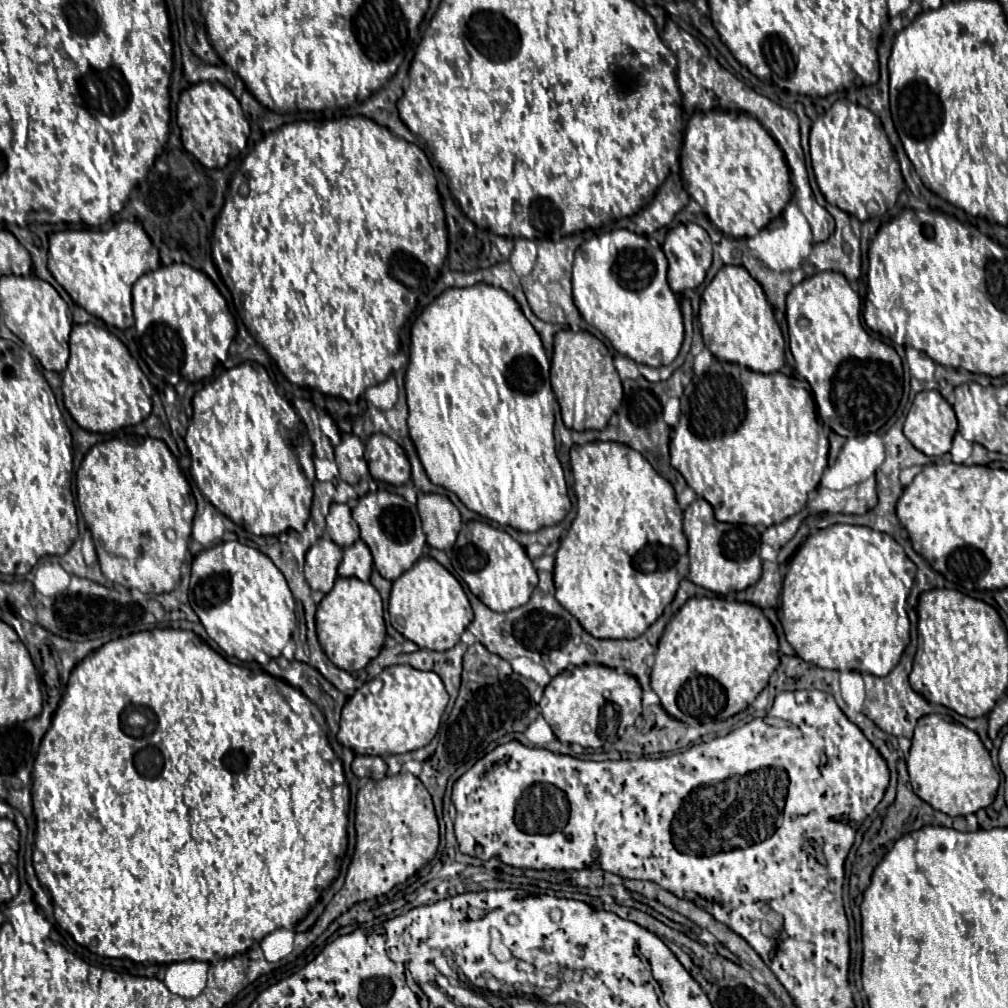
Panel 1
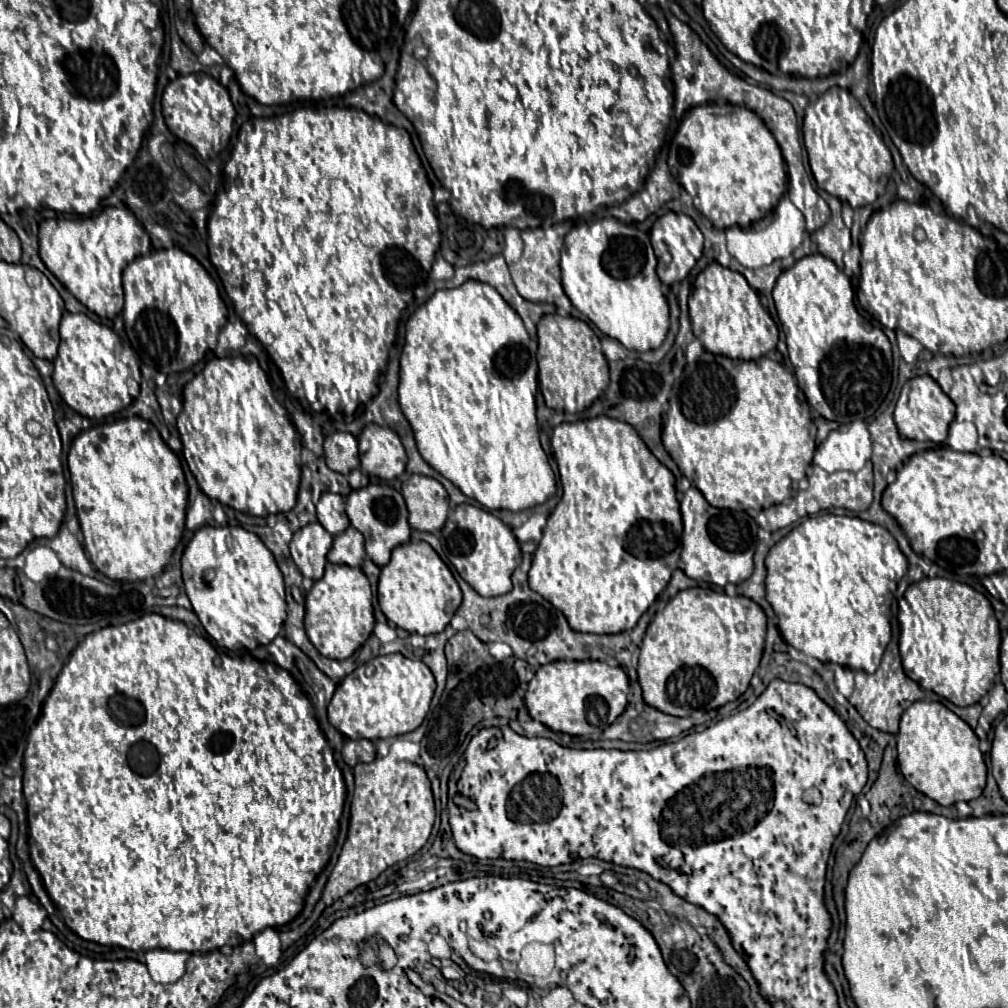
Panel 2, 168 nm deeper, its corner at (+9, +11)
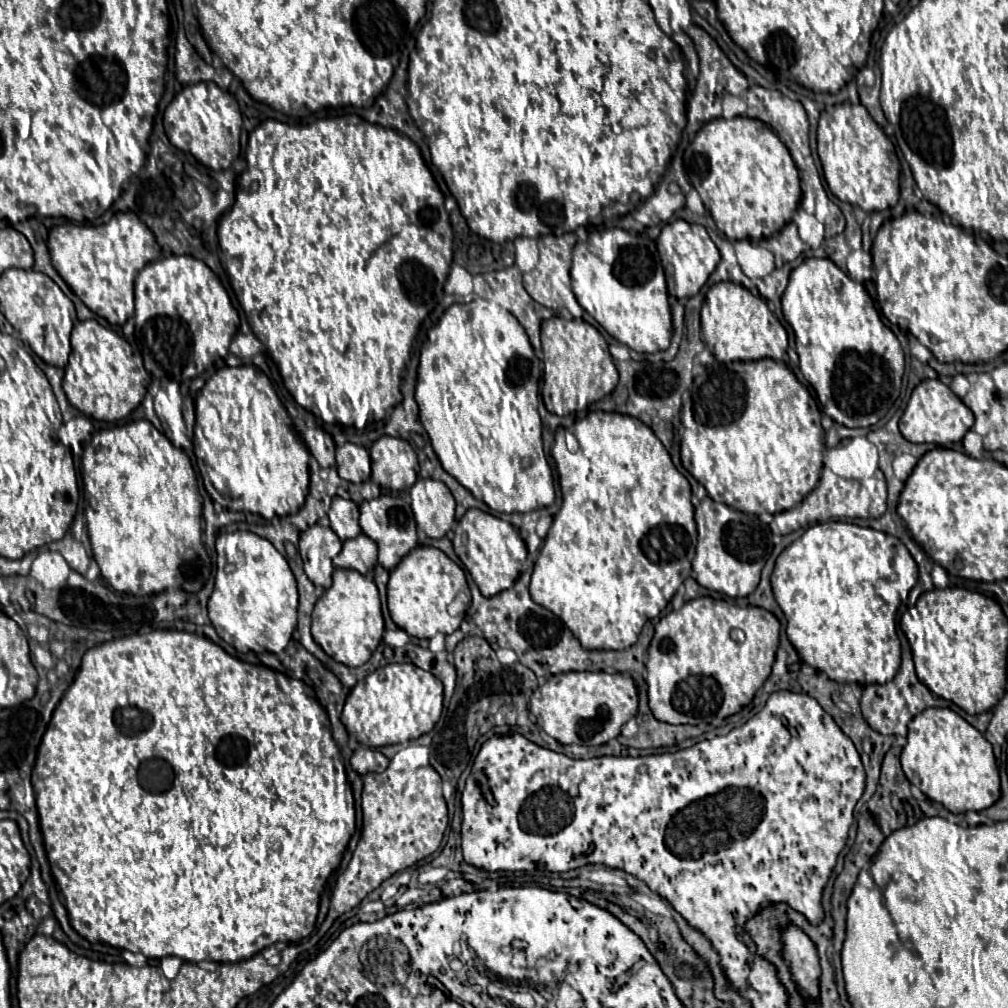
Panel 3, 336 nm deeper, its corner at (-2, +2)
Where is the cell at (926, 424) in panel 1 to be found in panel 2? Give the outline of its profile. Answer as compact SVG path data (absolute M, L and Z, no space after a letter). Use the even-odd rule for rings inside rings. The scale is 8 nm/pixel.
M929 375L913 377L903 385L899 401L895 405L895 423L903 437L913 441L943 443L947 439L947 429L953 417L955 417L953 401L941 391L941 387Z

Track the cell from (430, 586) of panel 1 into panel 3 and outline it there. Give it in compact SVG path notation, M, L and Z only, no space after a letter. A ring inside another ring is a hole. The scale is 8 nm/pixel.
M416 546L394 570L390 570L388 610L392 620L410 636L432 638L438 632L452 634L458 630L462 616L450 616L446 608L460 590L466 590L464 570L442 550L432 546Z

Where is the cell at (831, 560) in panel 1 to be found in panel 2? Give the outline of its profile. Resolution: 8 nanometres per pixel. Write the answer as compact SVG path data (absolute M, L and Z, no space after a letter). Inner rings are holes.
M824 512L797 525L771 547L767 559L767 601L777 615L781 637L797 651L823 663L839 663L849 669L873 673L891 641L891 599L899 580L907 573L907 559L893 535L859 517L839 517Z

